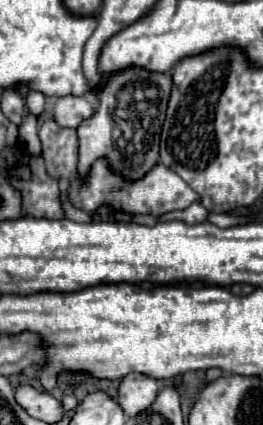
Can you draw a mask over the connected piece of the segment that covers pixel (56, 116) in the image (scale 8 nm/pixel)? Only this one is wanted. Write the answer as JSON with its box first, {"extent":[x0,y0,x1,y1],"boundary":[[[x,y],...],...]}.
{"extent":[53,96,97,128],"boundary":[[[61,96],[53,106],[53,120],[63,128],[77,128],[81,120],[89,118],[95,110],[97,102],[93,96]]]}

